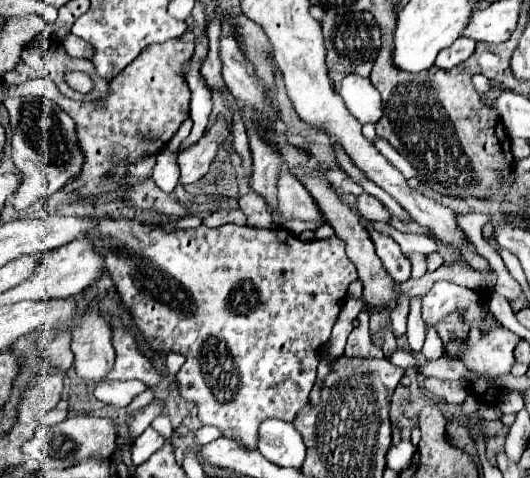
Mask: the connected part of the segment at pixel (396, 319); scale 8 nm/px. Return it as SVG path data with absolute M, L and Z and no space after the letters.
M401 294L394 310L391 312L391 327L395 337L406 333L410 299L408 295Z

